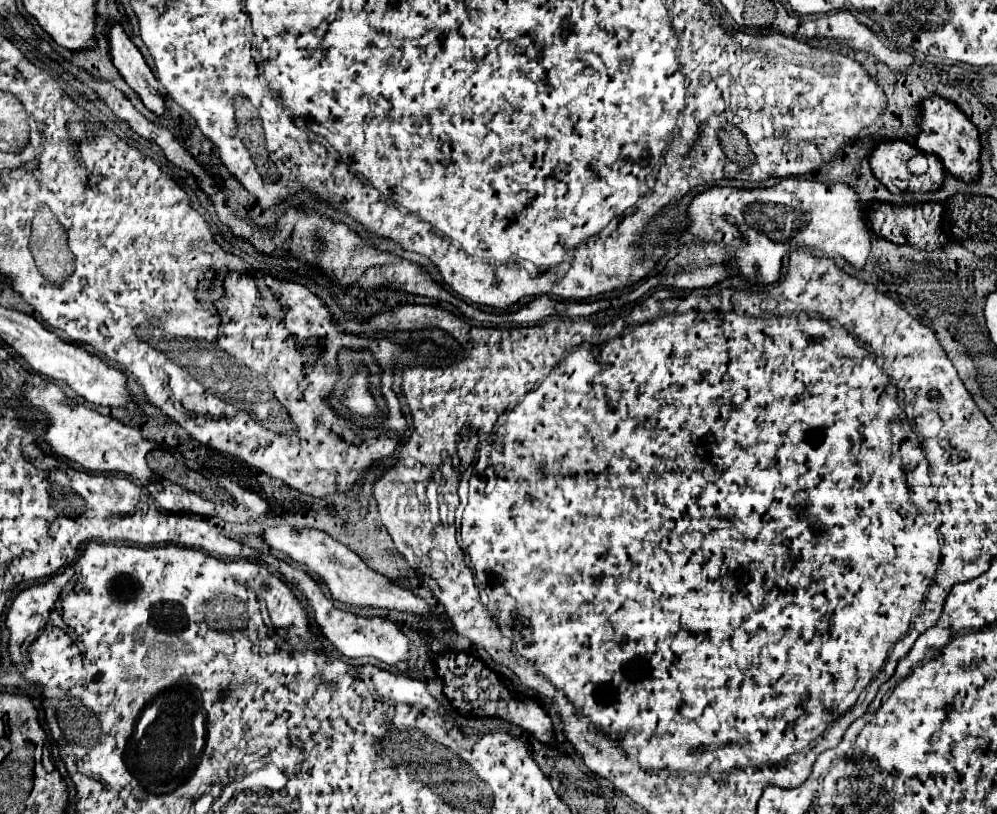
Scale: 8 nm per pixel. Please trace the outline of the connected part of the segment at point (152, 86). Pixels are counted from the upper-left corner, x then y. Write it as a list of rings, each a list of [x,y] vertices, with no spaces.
[[[120,24],[110,26],[108,40],[110,40],[110,54],[114,66],[118,68],[126,84],[140,96],[140,100],[150,112],[154,112],[156,116],[164,116],[166,106],[162,98],[162,84],[156,80],[154,72],[144,62],[144,56],[130,42],[130,38],[124,34]]]

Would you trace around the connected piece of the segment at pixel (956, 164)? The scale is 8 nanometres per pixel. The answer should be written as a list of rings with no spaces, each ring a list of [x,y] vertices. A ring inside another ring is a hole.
[[[932,96],[924,100],[920,110],[920,136],[916,140],[916,146],[928,154],[936,154],[944,160],[944,168],[956,176],[962,182],[976,182],[980,180],[980,134],[976,126],[966,118],[966,114],[954,106],[950,100],[944,100],[940,96]]]

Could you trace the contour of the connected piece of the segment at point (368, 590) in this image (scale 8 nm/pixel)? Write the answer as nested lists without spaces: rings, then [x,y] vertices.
[[[288,526],[268,528],[264,532],[264,540],[270,548],[286,552],[292,560],[304,564],[308,570],[316,572],[326,586],[334,600],[348,604],[348,606],[362,606],[362,608],[384,608],[384,610],[404,610],[410,614],[420,614],[424,618],[430,616],[430,606],[422,598],[414,596],[410,590],[400,588],[390,578],[380,572],[374,572],[364,564],[364,560],[348,550],[344,544],[330,538],[326,532],[320,530],[292,530]]]

